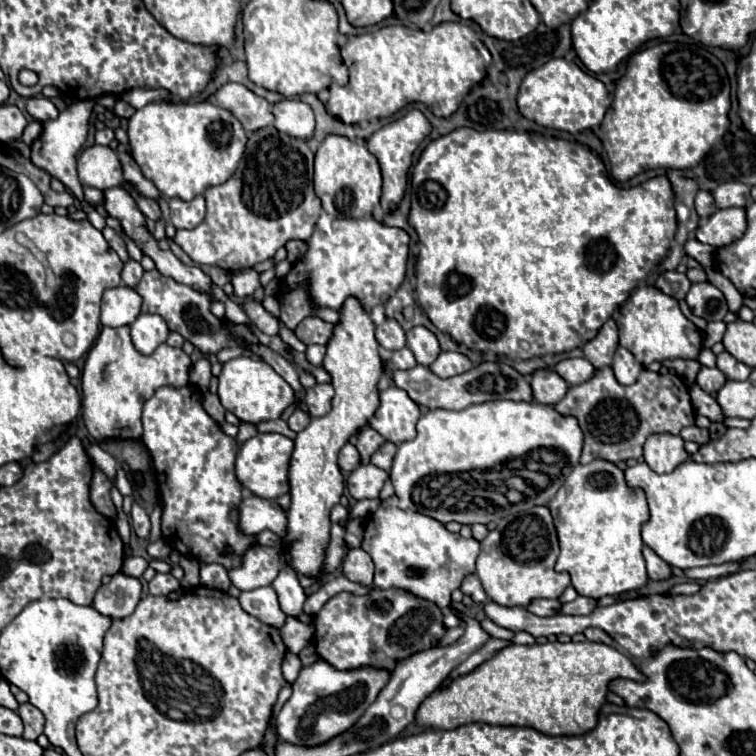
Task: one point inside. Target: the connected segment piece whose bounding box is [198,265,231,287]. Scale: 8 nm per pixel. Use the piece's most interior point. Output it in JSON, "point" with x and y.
{"point":[218,276]}

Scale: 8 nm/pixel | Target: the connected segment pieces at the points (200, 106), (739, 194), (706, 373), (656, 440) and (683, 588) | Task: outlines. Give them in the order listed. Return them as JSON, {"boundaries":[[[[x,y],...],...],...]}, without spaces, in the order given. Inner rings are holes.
{"boundaries":[[[[149,103],[129,119],[129,143],[133,159],[143,175],[165,197],[191,201],[205,189],[225,183],[245,153],[245,129],[237,117],[211,103]]],[[[739,181],[721,183],[713,191],[713,197],[715,197],[715,205],[719,209],[725,209],[725,207],[747,207],[751,203],[749,187],[743,185],[743,183],[739,183]]],[[[701,367],[701,371],[697,373],[697,385],[707,391],[709,395],[717,395],[717,391],[725,385],[727,377],[719,371],[719,369],[709,369],[709,367]]],[[[655,433],[643,447],[645,463],[655,473],[671,473],[677,465],[689,461],[689,453],[683,447],[683,439],[669,433]]],[[[689,581],[689,583],[681,583],[681,585],[675,585],[669,589],[671,595],[693,595],[695,591],[699,591],[699,585]]]]}

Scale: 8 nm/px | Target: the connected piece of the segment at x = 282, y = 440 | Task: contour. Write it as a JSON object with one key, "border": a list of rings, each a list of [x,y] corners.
{"border":[[[257,433],[249,441],[245,441],[237,451],[235,475],[239,483],[245,489],[249,489],[253,495],[263,499],[277,499],[279,495],[289,493],[287,469],[289,469],[291,453],[293,453],[293,441],[289,437],[279,433]]]}

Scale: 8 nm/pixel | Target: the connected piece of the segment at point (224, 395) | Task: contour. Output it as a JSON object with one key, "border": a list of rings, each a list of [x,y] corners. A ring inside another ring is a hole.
{"border":[[[237,357],[223,365],[223,371],[219,375],[219,397],[221,405],[227,411],[235,413],[241,421],[259,423],[281,417],[281,413],[295,401],[295,391],[267,363],[253,357]]]}

